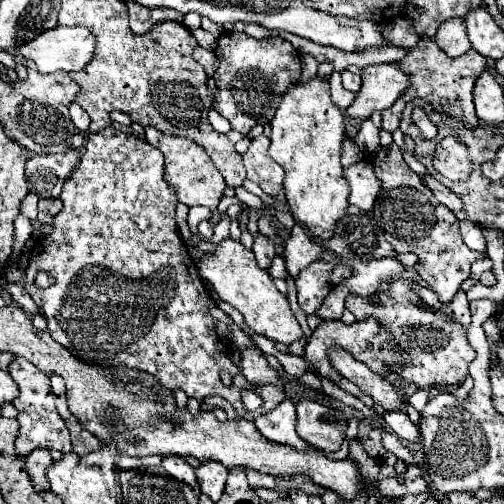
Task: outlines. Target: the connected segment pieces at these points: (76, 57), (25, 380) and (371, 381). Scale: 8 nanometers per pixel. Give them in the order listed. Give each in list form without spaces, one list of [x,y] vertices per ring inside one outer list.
[[[55,27],[47,33],[41,33],[37,39],[27,41],[19,47],[19,53],[31,61],[35,61],[41,75],[49,75],[55,71],[83,71],[95,53],[95,35],[87,27]]]
[[[15,357],[13,363],[9,365],[9,373],[15,379],[15,383],[19,385],[19,397],[13,401],[13,405],[19,411],[19,435],[15,441],[17,453],[21,457],[27,457],[33,449],[37,447],[47,447],[47,449],[57,449],[61,453],[69,453],[71,451],[71,441],[69,441],[69,431],[65,427],[65,421],[61,419],[61,415],[57,413],[55,407],[55,393],[51,389],[49,377],[45,373],[41,373],[39,369],[35,369],[35,365],[31,365],[27,359],[23,357]]]
[[[331,349],[329,357],[331,357],[333,367],[345,379],[349,379],[351,383],[355,383],[365,395],[369,395],[385,411],[395,411],[395,409],[401,407],[401,403],[405,403],[403,393],[399,391],[399,387],[395,387],[387,379],[383,379],[377,373],[373,373],[365,363],[355,361],[347,351]]]

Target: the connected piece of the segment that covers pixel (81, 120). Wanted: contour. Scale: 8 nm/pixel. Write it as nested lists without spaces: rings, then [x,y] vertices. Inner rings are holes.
[[[71,103],[69,111],[71,111],[71,121],[75,123],[75,127],[77,127],[81,133],[87,133],[87,131],[89,131],[89,123],[91,123],[87,111],[81,109],[81,105],[77,105],[77,103]]]

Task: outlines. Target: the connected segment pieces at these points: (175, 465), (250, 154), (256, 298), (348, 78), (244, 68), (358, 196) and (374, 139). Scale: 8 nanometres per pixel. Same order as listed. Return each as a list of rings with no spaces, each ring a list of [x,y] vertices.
[[[171,455],[171,457],[165,457],[163,465],[161,465],[171,477],[187,483],[191,489],[199,489],[199,481],[197,481],[197,469],[191,467],[183,457],[177,457],[177,455]]]
[[[259,135],[251,141],[243,155],[247,177],[283,177],[283,167],[279,167],[269,157],[269,137]]]
[[[231,237],[223,239],[211,253],[205,253],[205,257],[197,261],[197,267],[199,275],[213,285],[215,293],[223,301],[231,303],[245,317],[245,323],[255,333],[283,345],[291,345],[293,341],[303,337],[303,331],[295,319],[295,313],[289,307],[287,297],[277,291],[271,275],[265,269],[259,269],[253,251],[243,247],[241,241],[235,241]]]
[[[343,71],[341,75],[343,75],[343,87],[345,87],[347,91],[357,93],[357,91],[361,89],[361,77],[359,77],[359,75],[355,75],[355,73],[351,73],[351,71]]]
[[[237,31],[223,33],[215,55],[219,59],[219,69],[213,75],[219,87],[215,109],[231,123],[231,129],[239,133],[249,133],[253,125],[269,123],[287,85],[301,77],[299,51],[283,37],[255,39]]]
[[[359,161],[343,171],[345,179],[351,185],[349,203],[357,205],[363,211],[371,211],[377,195],[379,195],[379,179],[371,169],[369,161]]]
[[[365,119],[361,123],[361,129],[355,141],[363,153],[375,153],[379,149],[379,129],[373,125],[371,119]]]

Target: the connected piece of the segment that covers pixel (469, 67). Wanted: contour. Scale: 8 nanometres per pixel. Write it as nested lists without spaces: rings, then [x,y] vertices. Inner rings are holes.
[[[431,39],[419,41],[419,45],[413,47],[411,53],[399,61],[399,67],[411,75],[411,89],[407,89],[407,93],[403,93],[403,97],[399,97],[399,101],[395,101],[393,107],[381,111],[381,127],[391,133],[398,129],[401,113],[403,113],[403,99],[411,101],[415,97],[427,99],[435,107],[435,111],[457,117],[459,121],[465,121],[467,127],[475,127],[477,115],[473,109],[471,91],[473,91],[475,79],[485,69],[485,63],[487,63],[487,59],[481,53],[477,53],[475,49],[469,49],[461,57],[447,57]]]

